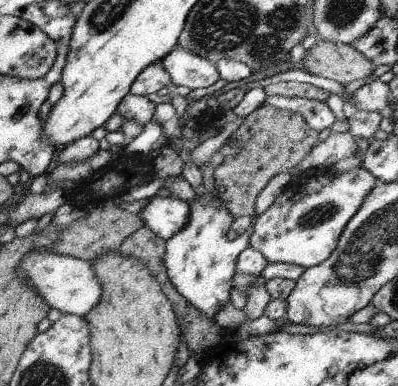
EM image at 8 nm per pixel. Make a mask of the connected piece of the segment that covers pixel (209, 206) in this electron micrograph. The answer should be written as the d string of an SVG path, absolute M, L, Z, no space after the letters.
M197 192L197 198L189 202L189 220L177 234L166 240L164 263L170 283L189 306L213 317L219 308L230 301L229 291L239 253L249 246L253 228L236 239L229 240L226 234L232 228L234 218L227 206L221 202L217 192L207 195Z

